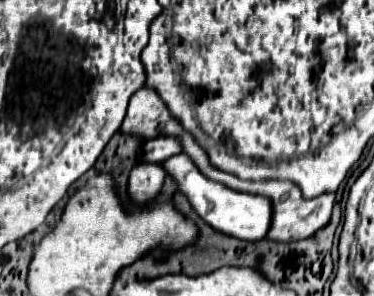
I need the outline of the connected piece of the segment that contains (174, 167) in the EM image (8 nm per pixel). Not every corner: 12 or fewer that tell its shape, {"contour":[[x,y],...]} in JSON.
{"contour":[[188,154],[168,158],[194,210],[218,232],[266,238],[272,202],[206,178]]}

